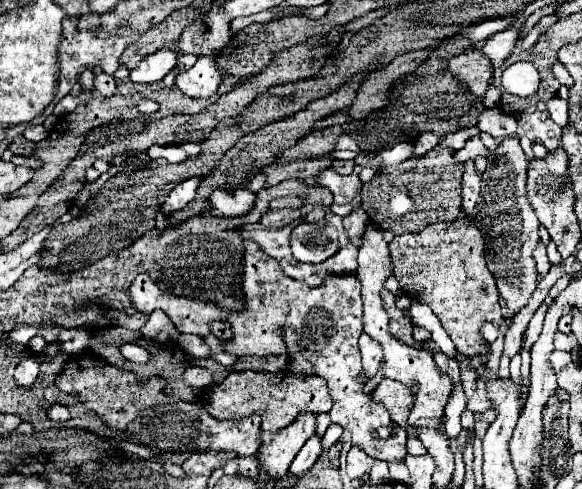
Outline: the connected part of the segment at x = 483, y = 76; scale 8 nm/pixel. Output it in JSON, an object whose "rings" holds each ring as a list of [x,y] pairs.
{"rings":[[[468,46],[462,54],[446,60],[446,72],[458,78],[474,96],[484,96],[484,92],[490,86],[492,62],[486,56],[482,56],[480,50]]]}

